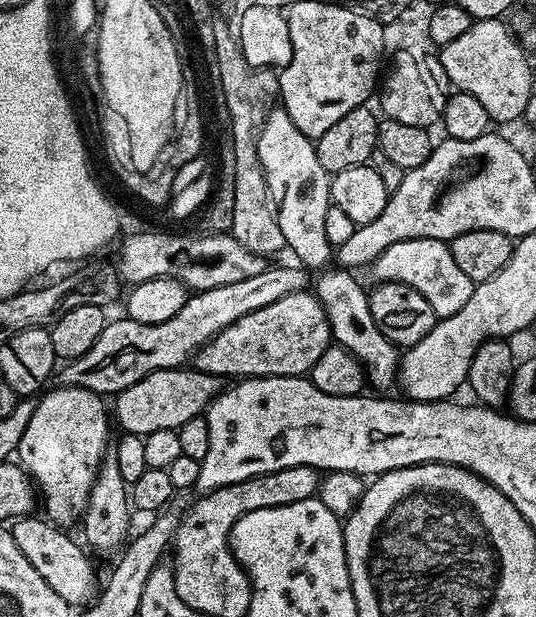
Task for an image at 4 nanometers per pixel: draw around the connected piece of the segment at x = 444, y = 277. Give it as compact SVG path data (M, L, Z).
M416 238L415 240L405 240L396 242L384 250L374 259L372 265L374 271L374 280L381 282L384 280L398 280L402 284L412 286L432 306L435 317L451 316L472 298L472 290L475 283L456 266L456 258L452 258L450 245L444 240L429 240L428 238Z

